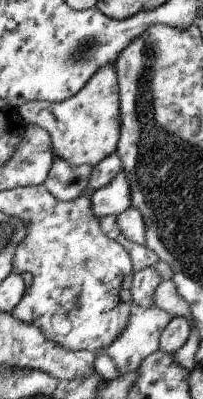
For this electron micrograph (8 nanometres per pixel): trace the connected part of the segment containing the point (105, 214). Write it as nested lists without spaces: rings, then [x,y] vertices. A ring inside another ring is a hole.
[[[122,170],[109,184],[92,192],[96,216],[104,219],[129,210],[133,204],[131,184],[128,175]]]

